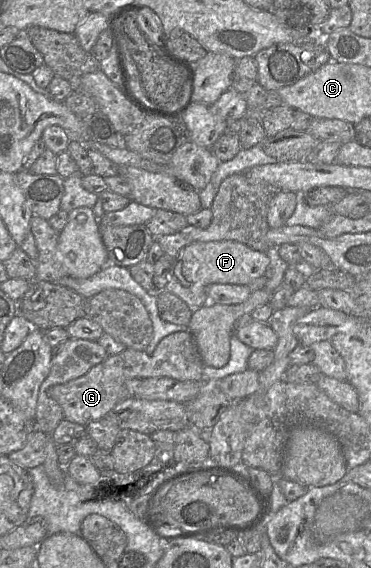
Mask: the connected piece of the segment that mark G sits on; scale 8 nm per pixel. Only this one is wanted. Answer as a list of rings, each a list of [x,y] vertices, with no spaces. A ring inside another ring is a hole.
[[[187,329],[165,336],[155,350],[148,354],[126,348],[119,354],[108,355],[82,377],[49,389],[49,396],[62,408],[64,419],[87,426],[107,417],[117,403],[127,398],[125,382],[133,378],[169,377],[179,381],[205,380],[203,362],[192,333]]]

